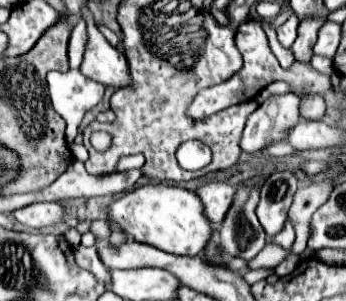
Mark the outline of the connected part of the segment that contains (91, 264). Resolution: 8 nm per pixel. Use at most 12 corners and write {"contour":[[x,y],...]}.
{"contour":[[77,247],[75,261],[109,285],[109,271],[95,247]]}

